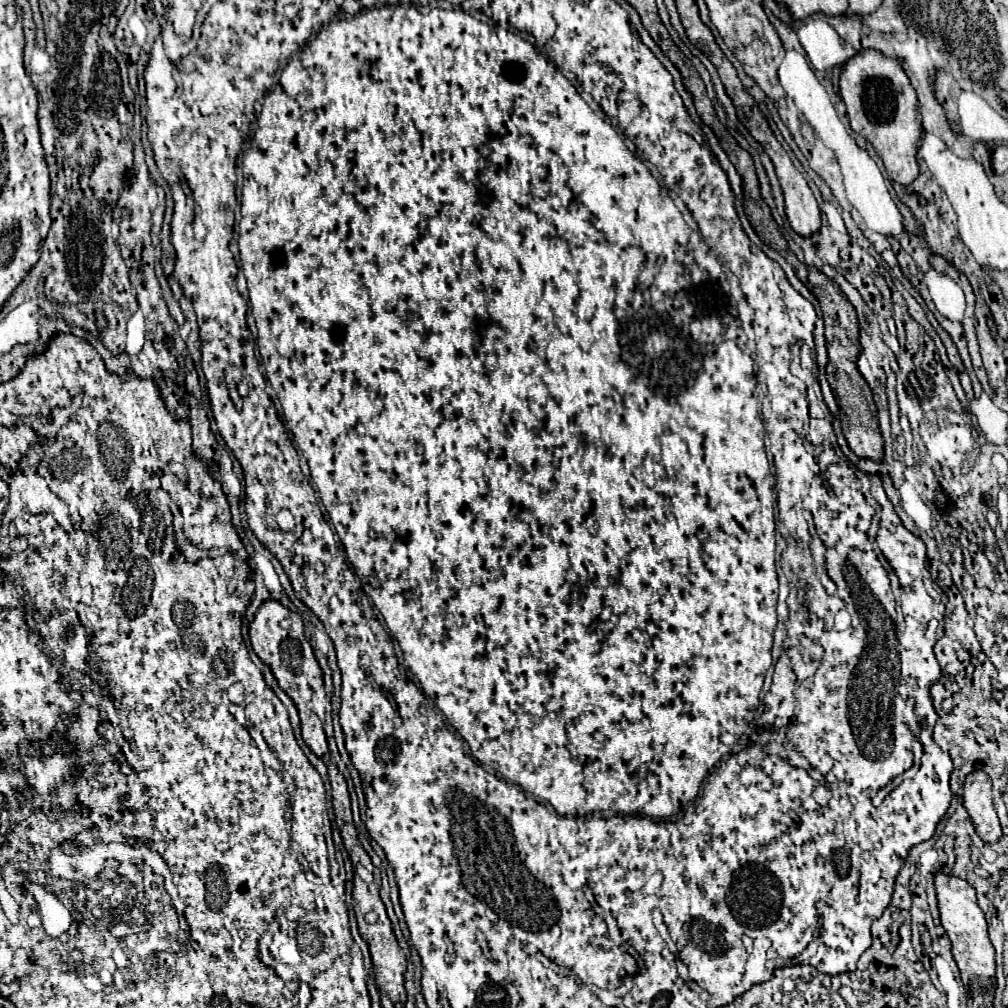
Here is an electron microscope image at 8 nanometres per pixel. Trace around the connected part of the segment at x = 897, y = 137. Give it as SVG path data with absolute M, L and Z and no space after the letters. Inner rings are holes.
M872 49L854 55L842 67L842 75L840 75L840 97L842 97L844 105L846 105L846 115L848 115L848 121L850 121L852 131L856 131L868 143L872 143L872 147L878 151L880 159L884 161L884 167L886 167L888 177L892 181L900 183L900 185L910 185L918 177L916 151L918 151L922 129L920 129L920 123L916 121L916 109L918 109L916 91L910 85L904 69L900 67L900 61L898 59L888 59L882 53L872 51Z

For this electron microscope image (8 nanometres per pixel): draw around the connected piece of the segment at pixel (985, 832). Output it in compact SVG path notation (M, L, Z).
M976 769L966 777L962 797L964 797L964 807L968 809L976 833L982 837L982 841L986 843L998 841L1002 829L992 803L992 781L982 769Z

